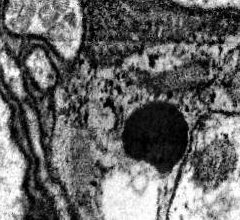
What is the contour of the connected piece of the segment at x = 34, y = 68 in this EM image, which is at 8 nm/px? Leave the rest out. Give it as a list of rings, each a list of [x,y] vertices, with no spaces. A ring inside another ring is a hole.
[[[41,46],[31,48],[29,54],[25,56],[23,64],[25,64],[29,76],[35,80],[35,84],[37,84],[43,92],[51,90],[51,88],[57,84],[57,70],[55,70],[55,66],[51,64],[45,48],[41,48]]]

